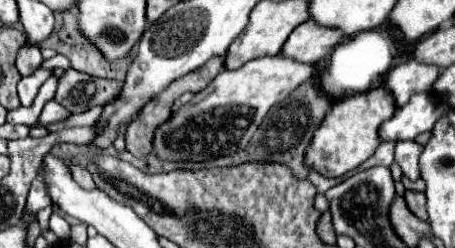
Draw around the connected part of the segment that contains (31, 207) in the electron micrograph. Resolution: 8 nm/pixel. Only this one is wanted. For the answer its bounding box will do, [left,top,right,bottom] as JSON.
[24,173,52,214]

